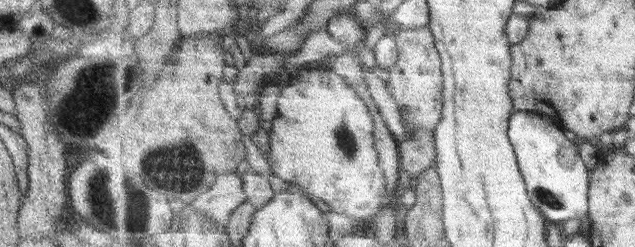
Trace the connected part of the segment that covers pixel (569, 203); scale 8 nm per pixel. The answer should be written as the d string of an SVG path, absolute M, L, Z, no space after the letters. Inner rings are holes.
M516 111L509 121L509 137L517 154L518 164L525 177L530 199L548 219L549 224L560 224L568 219L582 220L589 215L589 188L591 174L580 157L579 141L570 141L558 123L536 111Z

